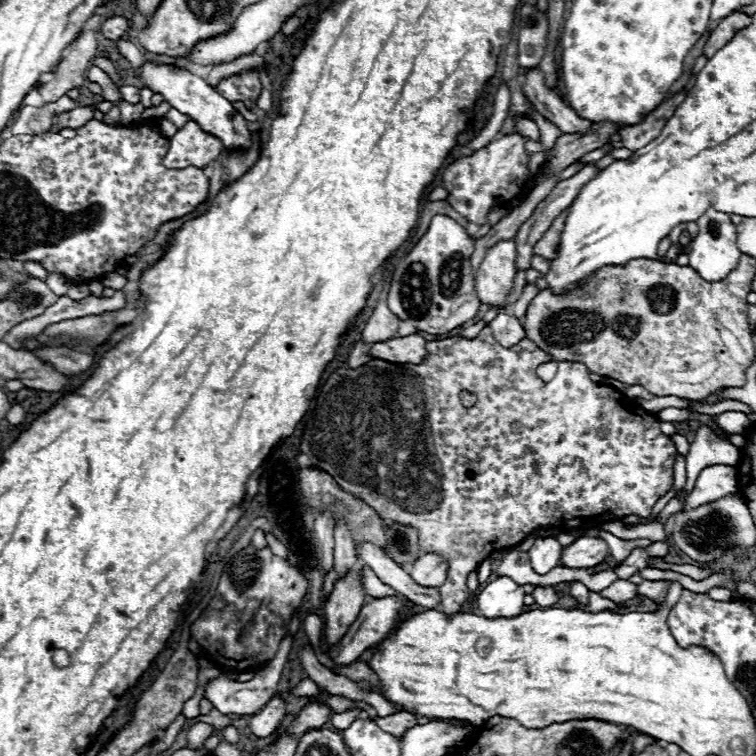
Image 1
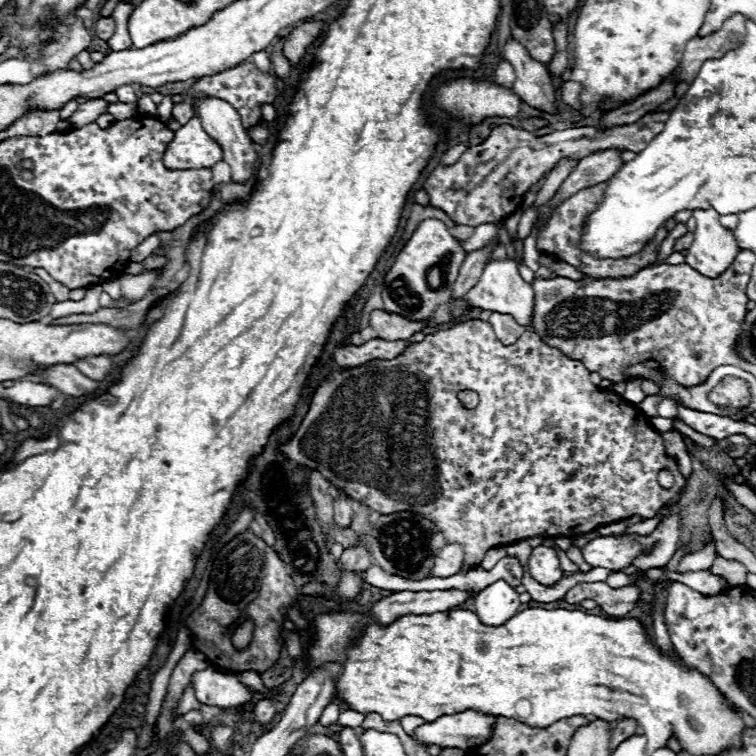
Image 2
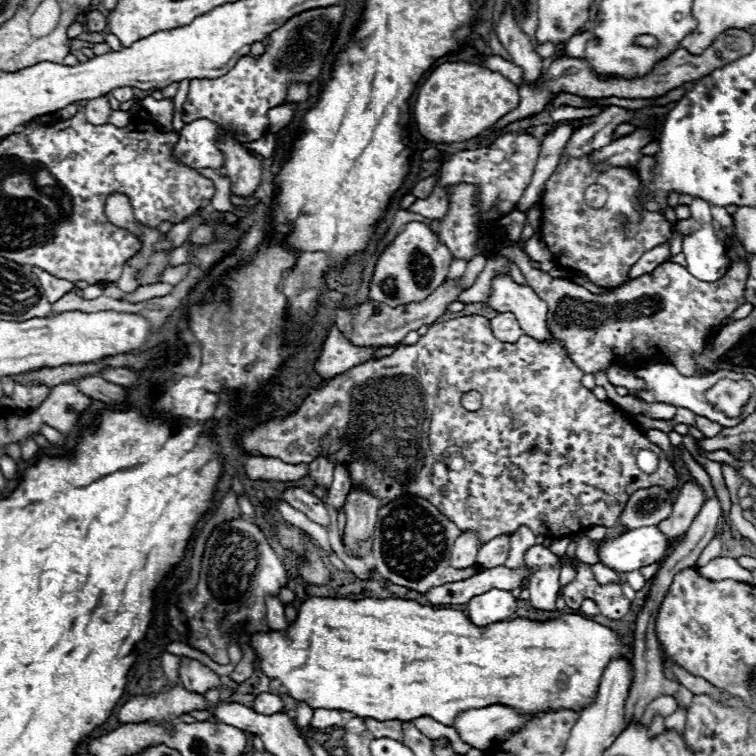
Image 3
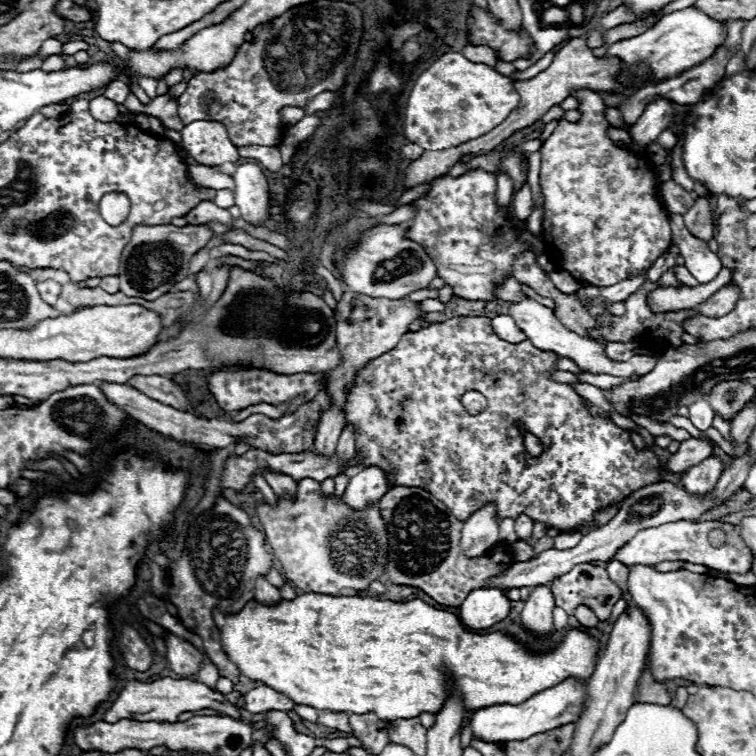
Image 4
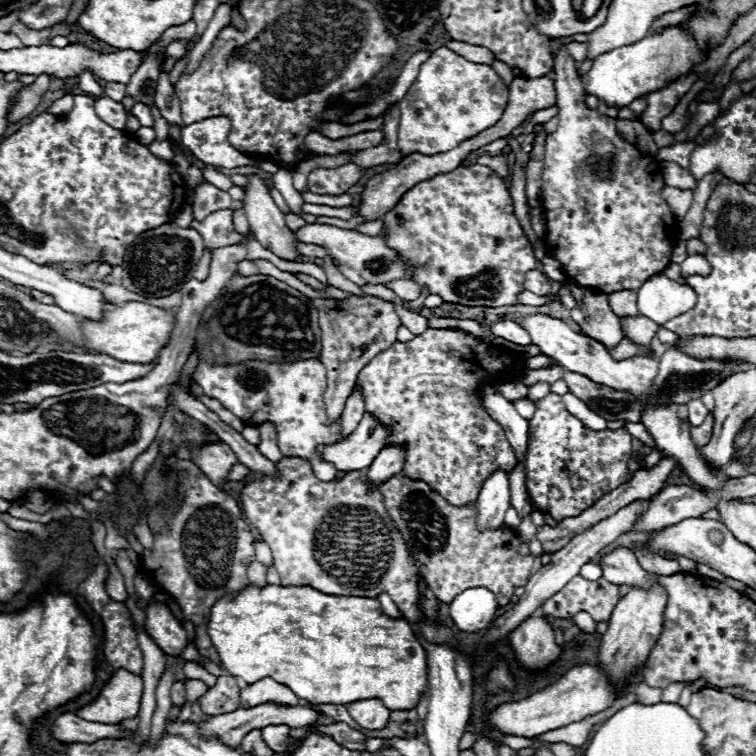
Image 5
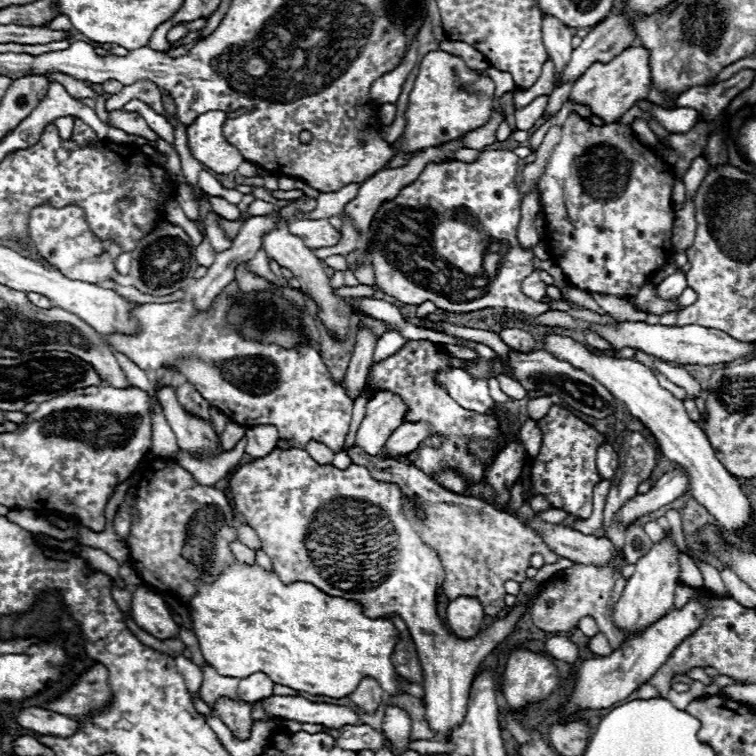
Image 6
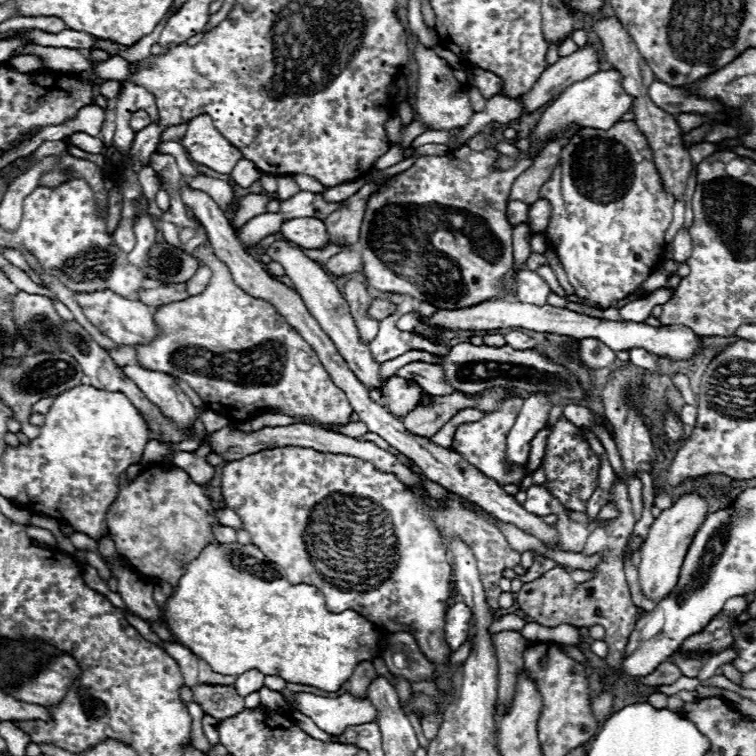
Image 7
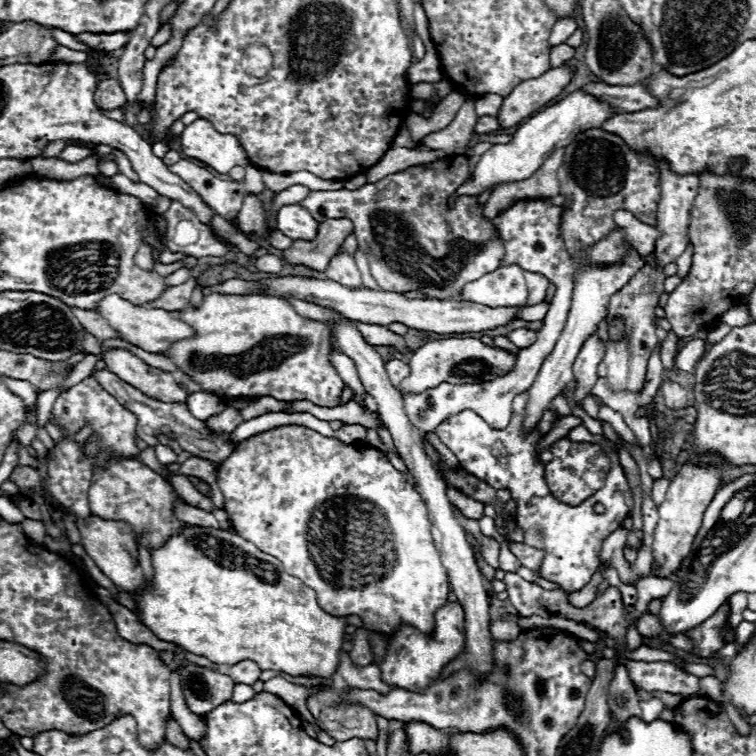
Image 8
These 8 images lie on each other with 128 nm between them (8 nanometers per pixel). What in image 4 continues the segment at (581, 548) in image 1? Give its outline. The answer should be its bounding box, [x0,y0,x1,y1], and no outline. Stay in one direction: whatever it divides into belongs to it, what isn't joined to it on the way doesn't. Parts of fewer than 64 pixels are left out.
[614,520,752,574]

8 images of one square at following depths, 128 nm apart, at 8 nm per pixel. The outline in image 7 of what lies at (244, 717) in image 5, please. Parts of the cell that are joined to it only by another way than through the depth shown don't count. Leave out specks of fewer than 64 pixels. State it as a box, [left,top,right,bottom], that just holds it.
[296,692,376,736]

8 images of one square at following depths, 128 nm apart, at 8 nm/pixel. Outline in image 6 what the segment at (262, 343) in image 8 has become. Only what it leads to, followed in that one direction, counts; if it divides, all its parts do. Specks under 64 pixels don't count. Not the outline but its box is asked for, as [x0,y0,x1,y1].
[106,240,352,450]

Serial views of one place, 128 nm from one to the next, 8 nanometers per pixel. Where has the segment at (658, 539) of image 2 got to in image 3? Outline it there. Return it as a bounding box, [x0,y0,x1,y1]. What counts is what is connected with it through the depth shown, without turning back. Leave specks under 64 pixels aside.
[656,482,704,542]

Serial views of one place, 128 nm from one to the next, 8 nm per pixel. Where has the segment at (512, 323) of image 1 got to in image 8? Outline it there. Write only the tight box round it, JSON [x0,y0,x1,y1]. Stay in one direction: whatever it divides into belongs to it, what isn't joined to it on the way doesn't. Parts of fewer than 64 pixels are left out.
[508,330,536,348]

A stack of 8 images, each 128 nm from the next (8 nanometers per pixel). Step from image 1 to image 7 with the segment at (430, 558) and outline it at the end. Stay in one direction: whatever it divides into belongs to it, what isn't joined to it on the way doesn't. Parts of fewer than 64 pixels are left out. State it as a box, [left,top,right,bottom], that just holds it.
[506,394,550,466]

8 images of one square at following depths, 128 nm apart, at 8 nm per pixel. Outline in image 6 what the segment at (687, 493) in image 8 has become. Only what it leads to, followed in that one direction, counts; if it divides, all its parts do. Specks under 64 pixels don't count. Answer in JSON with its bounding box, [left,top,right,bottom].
[612,538,680,636]

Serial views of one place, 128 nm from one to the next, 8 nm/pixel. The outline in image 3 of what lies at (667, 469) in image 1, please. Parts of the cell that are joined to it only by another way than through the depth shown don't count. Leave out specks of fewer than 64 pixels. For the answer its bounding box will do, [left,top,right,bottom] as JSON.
[238,316,678,544]

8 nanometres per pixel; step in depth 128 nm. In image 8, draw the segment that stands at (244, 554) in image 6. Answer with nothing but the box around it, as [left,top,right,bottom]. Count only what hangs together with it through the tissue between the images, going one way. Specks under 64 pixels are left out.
[176,504,220,530]

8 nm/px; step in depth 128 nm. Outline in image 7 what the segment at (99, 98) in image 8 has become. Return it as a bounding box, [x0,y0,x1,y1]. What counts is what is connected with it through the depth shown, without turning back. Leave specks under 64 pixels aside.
[100,80,122,98]

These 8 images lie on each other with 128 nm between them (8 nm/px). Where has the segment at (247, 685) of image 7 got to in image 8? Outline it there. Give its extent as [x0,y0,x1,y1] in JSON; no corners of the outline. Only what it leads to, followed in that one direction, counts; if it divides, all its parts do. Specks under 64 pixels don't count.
[226,660,262,686]

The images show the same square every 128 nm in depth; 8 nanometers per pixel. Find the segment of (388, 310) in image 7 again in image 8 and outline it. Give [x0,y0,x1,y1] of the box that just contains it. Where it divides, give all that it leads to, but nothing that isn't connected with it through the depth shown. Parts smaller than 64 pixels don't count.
[260,276,524,334]

